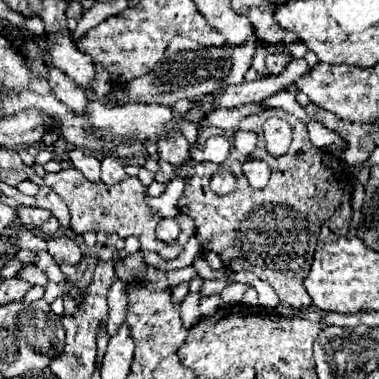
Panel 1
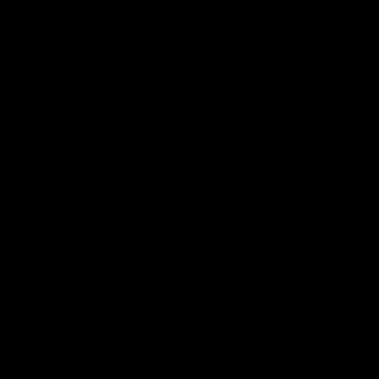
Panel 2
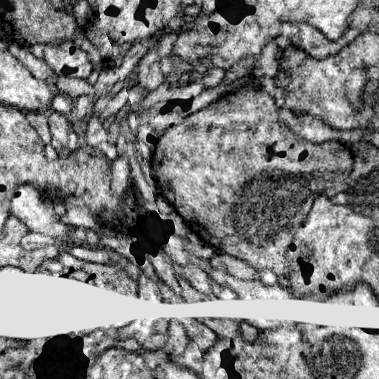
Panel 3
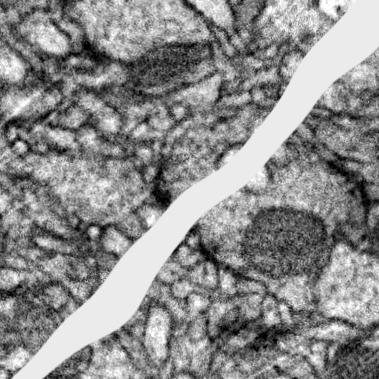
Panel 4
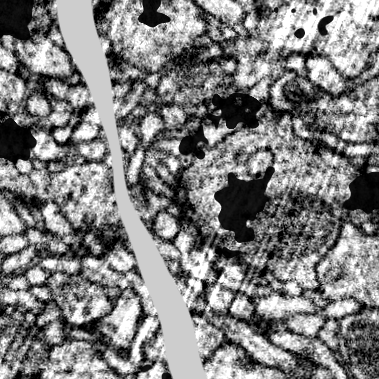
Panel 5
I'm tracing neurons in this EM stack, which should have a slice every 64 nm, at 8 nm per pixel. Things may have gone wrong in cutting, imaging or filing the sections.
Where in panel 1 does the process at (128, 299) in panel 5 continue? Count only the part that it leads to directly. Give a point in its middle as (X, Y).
(119, 353)

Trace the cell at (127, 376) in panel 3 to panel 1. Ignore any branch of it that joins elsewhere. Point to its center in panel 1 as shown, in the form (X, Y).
(75, 369)

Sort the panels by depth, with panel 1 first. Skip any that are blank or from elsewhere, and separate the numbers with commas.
1, 4, 5, 3

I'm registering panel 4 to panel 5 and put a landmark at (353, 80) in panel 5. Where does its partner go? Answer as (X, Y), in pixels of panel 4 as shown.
(354, 99)

